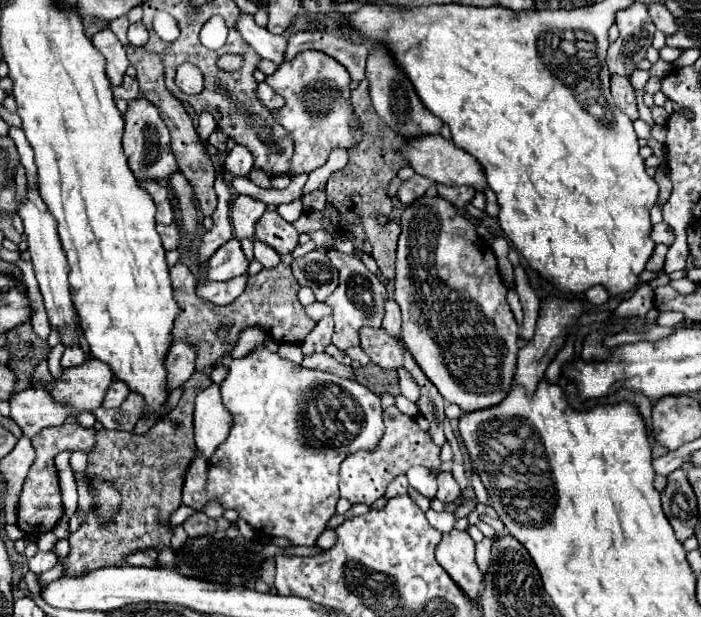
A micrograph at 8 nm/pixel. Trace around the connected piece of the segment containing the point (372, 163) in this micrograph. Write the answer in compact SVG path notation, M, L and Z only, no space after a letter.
M366 79L363 84L359 84L359 88L351 92L351 104L363 124L363 140L355 148L349 148L349 164L343 170L333 172L327 180L327 214L339 230L343 230L343 226L349 222L361 224L369 236L369 242L373 244L373 260L377 262L379 270L385 272L387 278L393 278L395 248L401 228L395 222L379 226L375 212L391 212L391 200L387 198L385 188L389 186L389 180L397 176L397 170L407 164L399 154L405 140L399 134L391 132L391 128L387 128L383 120L379 120L369 98L369 82Z

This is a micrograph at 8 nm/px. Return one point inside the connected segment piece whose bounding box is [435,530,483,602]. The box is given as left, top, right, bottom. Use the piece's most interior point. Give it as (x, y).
(456, 553)

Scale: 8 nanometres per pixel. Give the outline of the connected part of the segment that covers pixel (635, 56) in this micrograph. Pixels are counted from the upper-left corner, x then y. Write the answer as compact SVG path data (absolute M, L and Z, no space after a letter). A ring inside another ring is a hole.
M633 4L631 8L617 12L617 26L619 26L619 40L609 46L607 50L607 68L611 74L631 76L637 62L645 58L647 48L651 46L655 24L649 18L647 4Z

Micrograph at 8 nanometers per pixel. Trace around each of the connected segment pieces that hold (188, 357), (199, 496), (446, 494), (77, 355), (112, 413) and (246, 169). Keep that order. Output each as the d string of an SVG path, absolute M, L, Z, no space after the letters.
M187 340L173 342L165 358L165 368L167 368L167 382L171 390L183 386L195 372L195 346L187 344Z
M201 454L191 462L185 484L183 484L183 504L203 510L207 504L207 494L205 494L205 484L207 484L207 462L203 460Z
M441 472L437 480L439 480L437 498L439 498L441 502L445 502L445 504L449 504L449 502L457 502L459 496L461 496L461 488L459 488L459 484L455 482L453 474L451 474L451 472Z
M73 346L73 348L65 348L65 354L61 358L61 368L67 370L67 368L75 368L79 364L85 362L85 352L81 346Z
M129 394L127 400L119 408L97 408L93 414L97 420L101 420L106 430L133 430L143 406L145 406L143 396Z
M233 146L231 154L227 156L227 160L225 160L225 164L223 164L223 170L231 172L233 176L249 178L251 168L253 168L253 158L251 158L249 150L243 148L243 146Z

